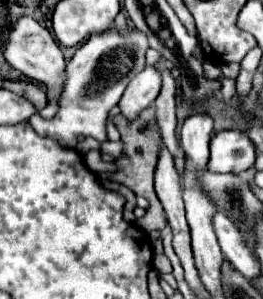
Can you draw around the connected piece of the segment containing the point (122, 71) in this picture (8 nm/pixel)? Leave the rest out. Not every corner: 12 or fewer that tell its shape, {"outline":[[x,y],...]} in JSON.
{"outline":[[112,27],[68,63],[58,115],[64,147],[106,137],[108,113],[146,67],[148,39]]}

